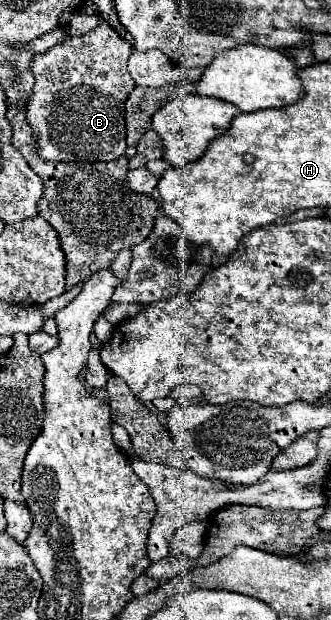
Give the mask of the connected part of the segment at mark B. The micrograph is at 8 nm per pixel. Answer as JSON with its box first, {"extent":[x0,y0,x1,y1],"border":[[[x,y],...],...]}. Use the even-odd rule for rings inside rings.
{"extent":[27,22,135,162],"border":[[[101,22],[83,36],[69,36],[65,42],[35,54],[33,76],[35,86],[27,102],[27,122],[33,128],[37,152],[51,162],[111,162],[125,154],[125,100],[135,88],[127,70],[131,56],[129,42],[125,42],[107,22]]]}

